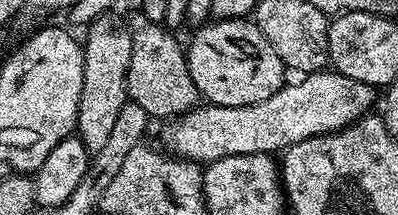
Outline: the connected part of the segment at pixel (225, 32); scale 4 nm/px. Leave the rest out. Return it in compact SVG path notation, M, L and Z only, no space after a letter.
M219 18L205 22L204 25L196 27L192 33L194 33L193 39L190 40L189 46L187 42L189 71L191 72L191 80L195 84L198 95L200 95L206 103L215 106L250 106L251 104L259 104L259 100L268 100L270 96L275 96L275 92L279 92L282 86L286 85L287 71L283 60L279 60L279 56L275 56L275 48L271 48L271 44L267 44L267 40L263 36L263 32L259 32L256 22L246 20L245 18Z

